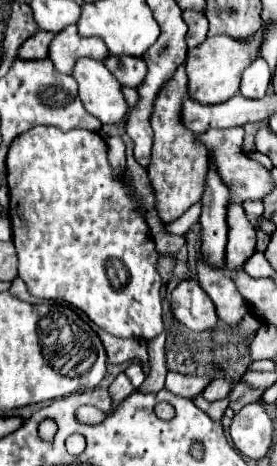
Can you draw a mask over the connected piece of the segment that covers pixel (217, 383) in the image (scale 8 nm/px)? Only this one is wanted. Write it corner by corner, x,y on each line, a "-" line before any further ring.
220,377
220,379
214,379
202,393
202,397
206,401
216,401
216,399
222,399
230,393
230,387
232,387
232,381
226,379
226,377

